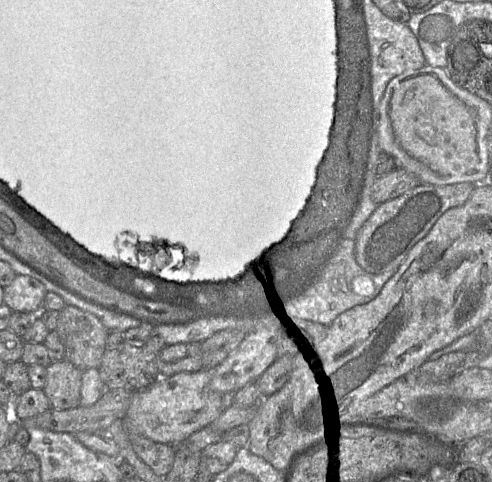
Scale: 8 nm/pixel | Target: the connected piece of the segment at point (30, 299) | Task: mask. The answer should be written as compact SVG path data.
M16 275L14 280L3 288L3 302L13 312L25 312L38 315L42 310L45 286L38 280Z

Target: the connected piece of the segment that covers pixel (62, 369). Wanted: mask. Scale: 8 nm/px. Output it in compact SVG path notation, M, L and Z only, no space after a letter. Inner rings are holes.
M66 359L52 362L46 368L43 388L51 408L67 410L80 405L82 371Z

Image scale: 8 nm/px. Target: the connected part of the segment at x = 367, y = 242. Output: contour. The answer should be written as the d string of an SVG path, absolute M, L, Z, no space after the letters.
M462 182L452 185L419 183L399 197L378 204L355 238L355 258L359 266L371 274L396 271L409 251L432 229L449 209L464 205L476 185Z

